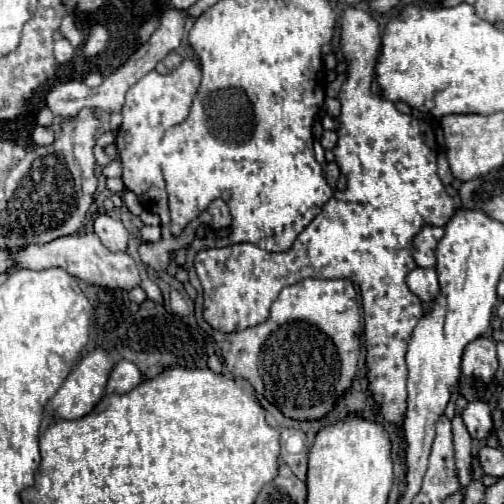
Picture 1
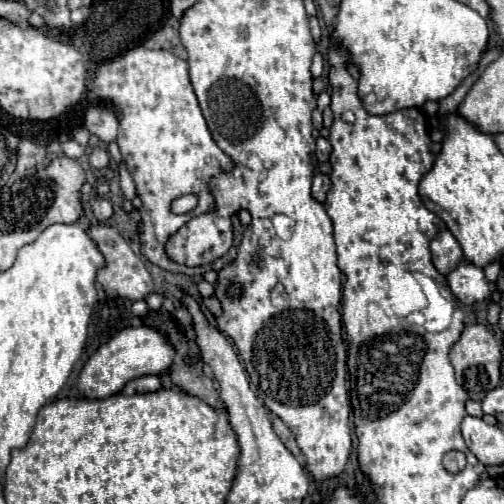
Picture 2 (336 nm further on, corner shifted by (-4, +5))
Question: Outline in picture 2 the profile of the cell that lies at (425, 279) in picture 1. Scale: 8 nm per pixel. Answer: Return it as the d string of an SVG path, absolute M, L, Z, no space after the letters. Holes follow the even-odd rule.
M462 260L448 276L448 288L462 304L474 304L484 300L492 290L494 284L488 284L484 280L482 268L476 268L474 264Z

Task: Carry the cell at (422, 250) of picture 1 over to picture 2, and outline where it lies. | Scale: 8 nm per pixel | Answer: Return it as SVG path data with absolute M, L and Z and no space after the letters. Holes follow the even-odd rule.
M446 228L434 236L430 242L430 252L436 270L442 274L448 274L462 260L462 248Z

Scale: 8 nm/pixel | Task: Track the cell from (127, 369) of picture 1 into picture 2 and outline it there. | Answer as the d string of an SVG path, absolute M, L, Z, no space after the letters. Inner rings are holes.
M140 376L140 378L134 378L130 380L126 386L124 386L124 394L138 394L138 392L156 392L160 390L160 376Z

